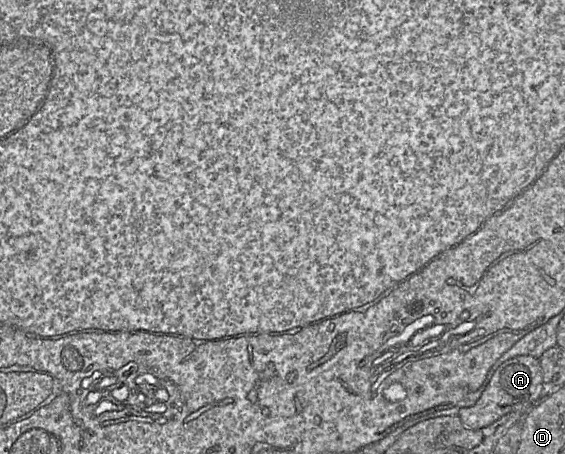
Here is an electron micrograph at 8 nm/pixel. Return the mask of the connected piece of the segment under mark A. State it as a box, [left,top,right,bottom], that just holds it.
[458,356,545,430]

